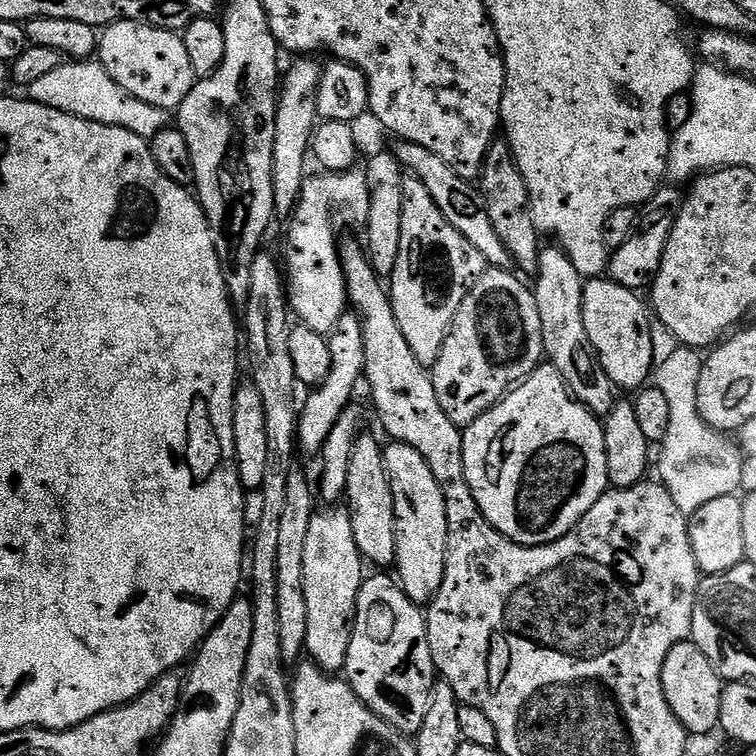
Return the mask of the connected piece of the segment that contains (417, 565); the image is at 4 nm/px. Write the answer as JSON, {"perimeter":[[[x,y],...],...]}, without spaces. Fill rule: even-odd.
{"perimeter":[[[389,443],[384,448],[384,465],[394,490],[396,511],[396,562],[394,576],[414,603],[427,606],[438,594],[446,570],[446,502],[426,458],[414,446]]]}

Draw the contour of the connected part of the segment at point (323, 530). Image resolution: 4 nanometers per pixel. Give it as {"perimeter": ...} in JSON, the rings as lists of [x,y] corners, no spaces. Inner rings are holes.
{"perimeter":[[[334,504],[319,507],[311,519],[305,545],[303,586],[306,595],[307,636],[304,646],[307,657],[329,674],[343,671],[346,654],[349,653],[357,594],[364,579],[362,566],[364,559],[354,542],[354,530],[347,507]]]}

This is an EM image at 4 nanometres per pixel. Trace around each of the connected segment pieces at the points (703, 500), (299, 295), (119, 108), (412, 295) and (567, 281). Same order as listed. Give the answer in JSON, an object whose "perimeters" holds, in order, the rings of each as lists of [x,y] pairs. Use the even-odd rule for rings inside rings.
{"perimeters":[[[[680,346],[667,363],[655,366],[654,387],[662,390],[670,402],[670,430],[659,445],[659,483],[670,490],[678,510],[691,518],[714,498],[734,496],[740,492],[745,454],[735,439],[707,424],[698,410],[698,378],[704,369],[705,357],[697,349]]],[[[364,170],[324,172],[305,179],[300,202],[288,228],[286,287],[295,319],[310,330],[330,334],[349,307],[346,282],[340,265],[340,246],[336,236],[336,216],[344,224],[367,225],[370,214],[368,174]]],[[[95,59],[62,62],[58,70],[45,74],[39,82],[34,82],[26,90],[27,99],[36,104],[46,106],[50,110],[62,110],[62,114],[70,114],[74,118],[82,118],[90,122],[98,122],[106,126],[118,126],[130,130],[130,134],[138,134],[151,142],[158,130],[169,127],[169,109],[162,106],[150,106],[150,102],[142,102],[142,98],[134,98],[130,90],[122,90],[114,78]]],[[[405,175],[402,250],[398,252],[398,266],[394,266],[390,277],[390,295],[394,318],[398,318],[402,335],[420,364],[431,366],[438,362],[458,306],[462,306],[466,294],[470,294],[485,271],[482,254],[446,222],[442,210],[434,206],[430,190],[426,190],[417,176]]],[[[559,246],[541,247],[538,258],[538,270],[534,277],[534,295],[538,314],[542,318],[542,346],[544,355],[562,374],[568,383],[568,389],[577,402],[591,410],[594,415],[606,418],[618,403],[618,389],[606,370],[600,364],[598,354],[586,334],[584,317],[585,277],[574,270],[574,262]]]]}

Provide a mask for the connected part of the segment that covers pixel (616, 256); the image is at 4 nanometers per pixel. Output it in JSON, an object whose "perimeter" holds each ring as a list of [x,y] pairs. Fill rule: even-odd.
{"perimeter":[[[662,186],[643,205],[640,212],[640,224],[636,228],[634,238],[623,246],[618,246],[608,262],[607,279],[618,286],[629,288],[631,292],[639,293],[640,288],[651,289],[656,281],[658,270],[662,266],[662,256],[666,254],[666,242],[670,242],[670,234],[674,230],[674,222],[684,205],[685,193],[676,186]]]}

